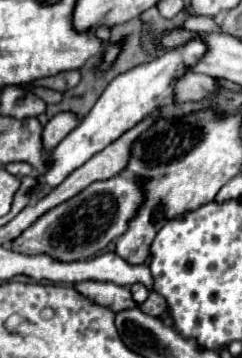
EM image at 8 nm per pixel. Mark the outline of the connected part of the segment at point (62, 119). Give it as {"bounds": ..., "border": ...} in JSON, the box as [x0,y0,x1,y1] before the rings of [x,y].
{"bounds":[42,113,78,151],"border":[[[58,113],[56,117],[52,117],[42,131],[44,151],[52,151],[76,125],[78,125],[78,119],[72,113]]]}

